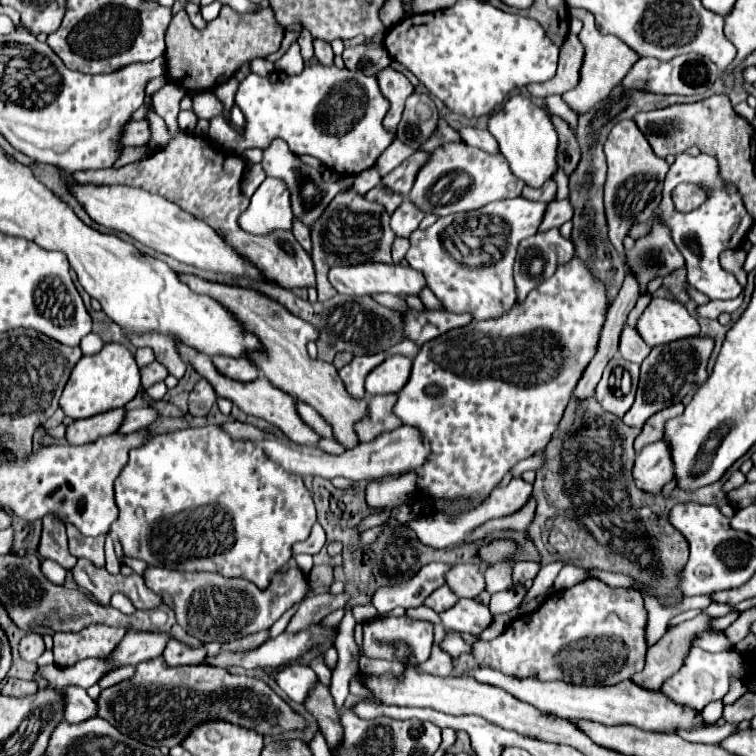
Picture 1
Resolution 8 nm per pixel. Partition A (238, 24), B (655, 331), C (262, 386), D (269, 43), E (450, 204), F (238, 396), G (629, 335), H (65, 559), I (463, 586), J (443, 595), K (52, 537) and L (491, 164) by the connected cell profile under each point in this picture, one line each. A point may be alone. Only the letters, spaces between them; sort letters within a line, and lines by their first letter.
A D
B
C F
E L
G
H K
I
J

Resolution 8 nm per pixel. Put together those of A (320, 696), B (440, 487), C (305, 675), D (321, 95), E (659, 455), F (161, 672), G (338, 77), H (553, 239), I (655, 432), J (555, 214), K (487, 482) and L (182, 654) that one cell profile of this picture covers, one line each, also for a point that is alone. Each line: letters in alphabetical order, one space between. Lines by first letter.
A
B K
C
D G
E
F
H
I
J
L

